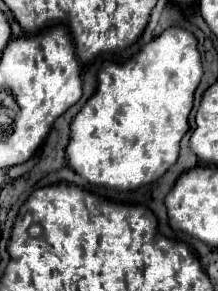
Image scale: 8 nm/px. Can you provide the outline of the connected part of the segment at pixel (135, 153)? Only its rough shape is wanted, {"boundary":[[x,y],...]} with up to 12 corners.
{"boundary":[[166,29],[106,63],[70,123],[68,165],[134,191],[178,159],[202,77]]}

